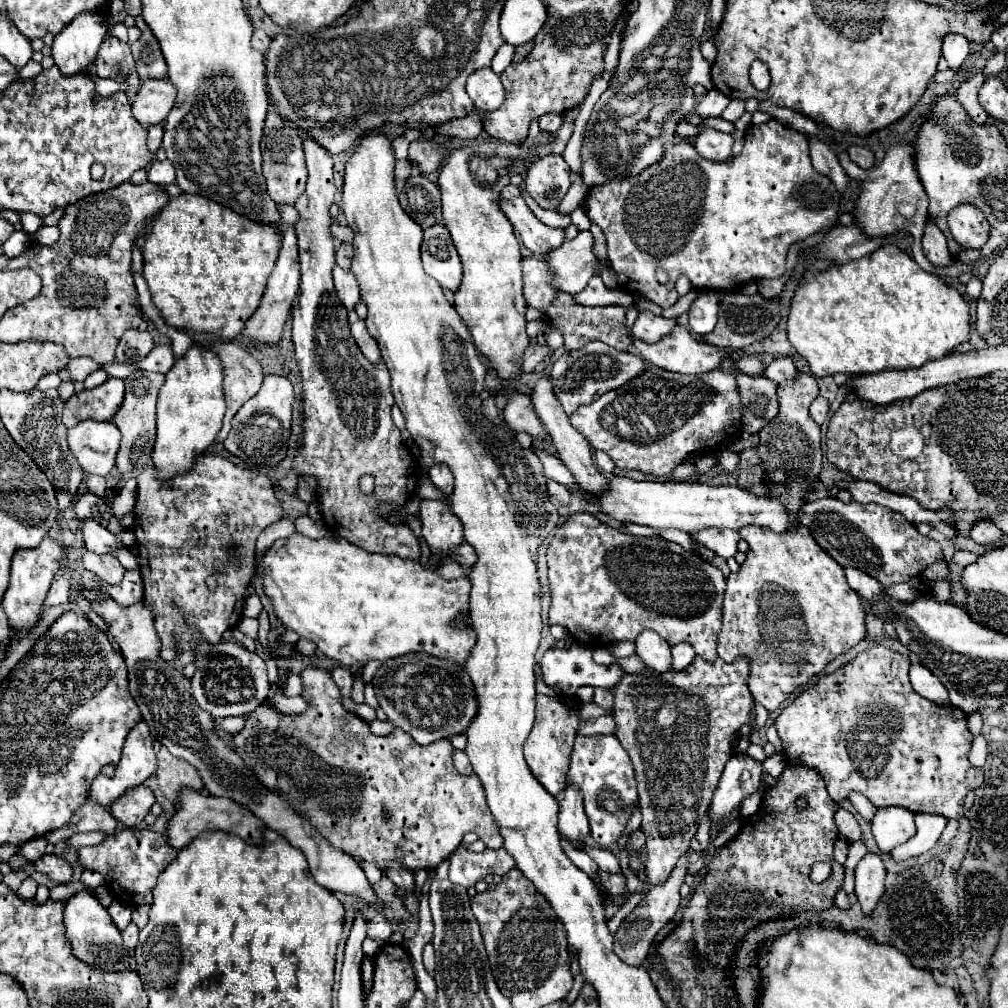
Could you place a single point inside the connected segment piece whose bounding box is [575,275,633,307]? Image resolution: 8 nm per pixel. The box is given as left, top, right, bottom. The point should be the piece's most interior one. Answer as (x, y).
(595, 293)

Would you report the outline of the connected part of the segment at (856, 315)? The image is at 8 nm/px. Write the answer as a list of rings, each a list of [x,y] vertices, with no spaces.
[[[885,245],[879,247],[877,251],[873,251],[867,257],[855,259],[855,261],[847,261],[843,265],[827,265],[825,269],[807,269],[805,275],[801,277],[801,283],[795,287],[793,299],[791,299],[791,311],[789,311],[789,319],[787,319],[787,339],[789,343],[795,347],[795,351],[807,359],[811,371],[815,377],[825,377],[825,375],[835,375],[835,373],[843,373],[843,375],[865,375],[865,373],[875,373],[875,371],[885,371],[885,369],[907,369],[907,367],[921,367],[923,363],[931,361],[931,359],[941,359],[945,357],[951,349],[955,349],[959,343],[969,339],[969,307],[965,297],[949,287],[941,277],[931,275],[927,271],[923,271],[913,257],[909,257],[905,251],[901,251],[895,245]]]

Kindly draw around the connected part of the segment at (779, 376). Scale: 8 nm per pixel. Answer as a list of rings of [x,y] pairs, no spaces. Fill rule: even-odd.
[[[779,357],[779,359],[775,359],[775,361],[767,367],[765,375],[767,375],[771,381],[775,381],[775,383],[791,381],[791,379],[795,379],[795,375],[797,375],[795,361],[793,361],[791,357]]]

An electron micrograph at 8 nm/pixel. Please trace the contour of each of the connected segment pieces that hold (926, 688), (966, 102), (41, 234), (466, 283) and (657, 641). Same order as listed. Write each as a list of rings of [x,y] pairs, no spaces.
[[[913,663],[911,669],[909,669],[909,679],[911,679],[911,685],[913,689],[923,695],[925,699],[931,699],[933,703],[937,705],[943,705],[943,703],[949,703],[949,697],[947,697],[947,689],[941,685],[941,681],[927,669],[923,667],[921,663]]]
[[[978,73],[957,89],[957,101],[965,107],[965,111],[969,113],[969,117],[973,117],[975,123],[987,123],[987,119],[989,119],[987,111],[983,111],[979,107],[978,93],[984,81],[984,74]]]
[[[43,225],[43,227],[39,227],[35,231],[35,241],[37,243],[53,245],[57,239],[59,239],[59,227],[47,227],[47,225]]]
[[[577,109],[563,115],[563,125],[555,133],[541,133],[541,143],[537,149],[525,149],[523,145],[507,145],[499,141],[475,141],[471,147],[451,149],[441,171],[439,171],[439,191],[441,191],[441,211],[443,223],[447,225],[457,253],[463,261],[463,281],[455,293],[455,309],[465,321],[473,335],[473,343],[481,355],[487,355],[501,379],[513,379],[521,375],[517,361],[529,345],[525,333],[525,299],[521,283],[521,253],[519,241],[509,219],[499,207],[499,193],[509,185],[509,177],[515,173],[525,173],[525,165],[547,151],[557,155],[563,153],[569,141]]]
[[[641,631],[639,639],[635,639],[635,653],[645,661],[647,667],[655,671],[669,671],[671,669],[671,647],[667,641],[655,631]]]

